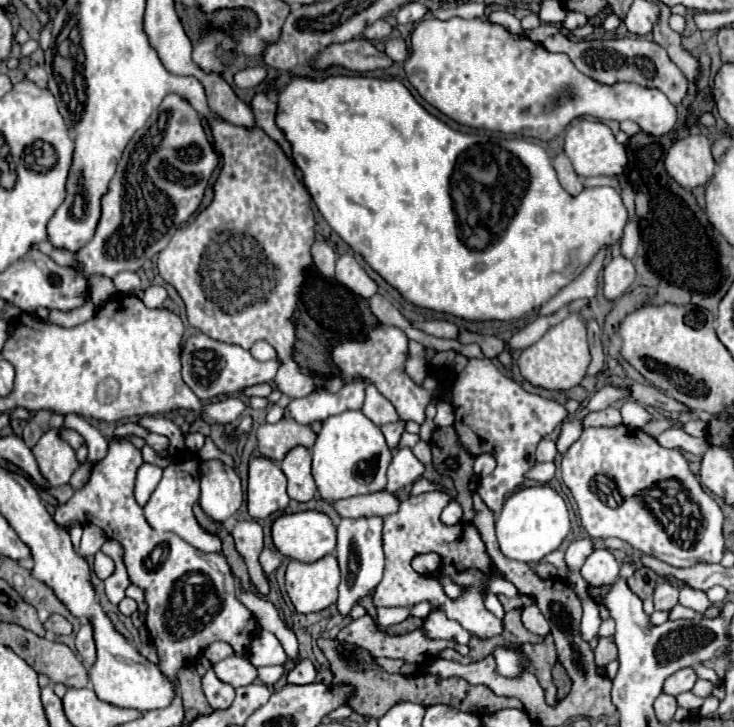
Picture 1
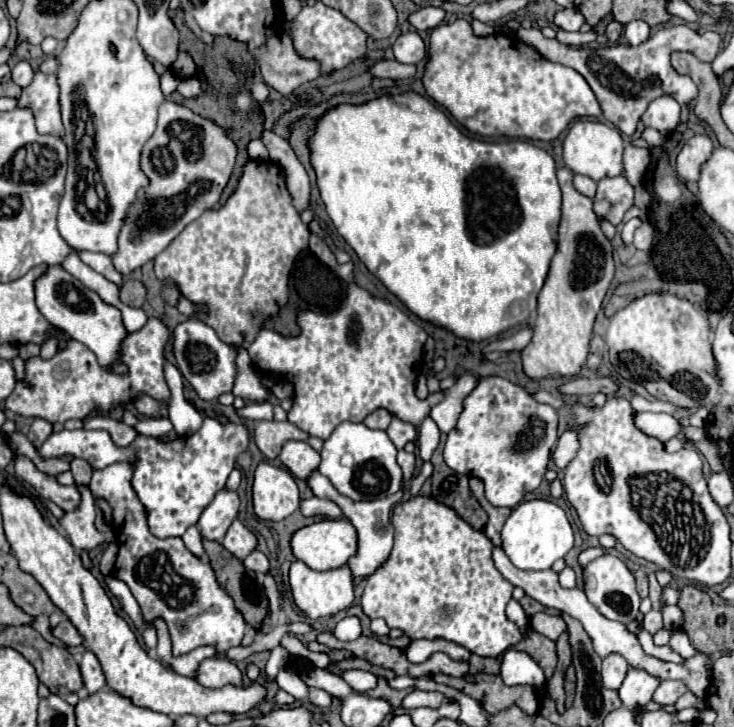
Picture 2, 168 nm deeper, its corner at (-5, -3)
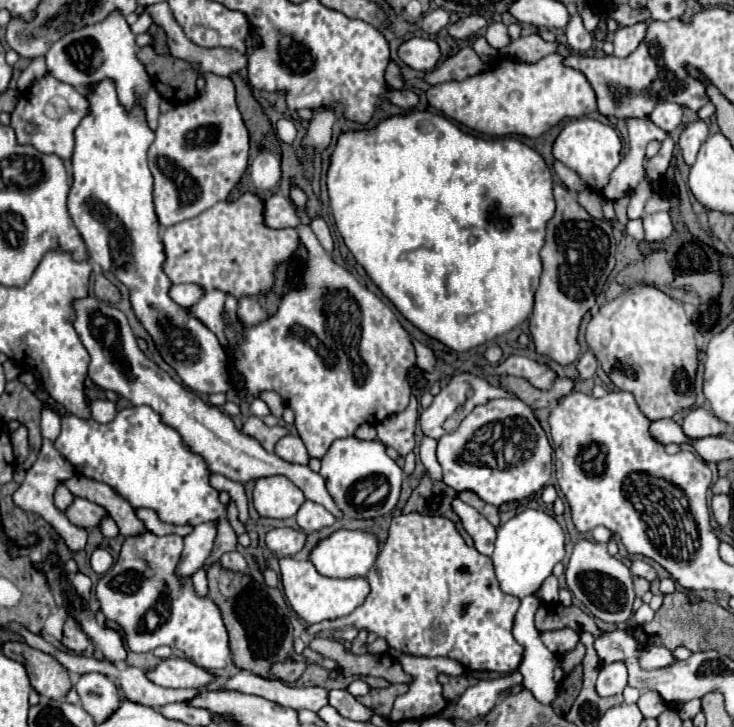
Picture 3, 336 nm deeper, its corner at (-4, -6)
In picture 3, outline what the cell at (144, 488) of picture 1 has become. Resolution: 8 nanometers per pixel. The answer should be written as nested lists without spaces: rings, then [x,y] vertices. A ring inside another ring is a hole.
[[[42,407],[42,437],[54,441],[58,435],[60,435],[60,417],[52,409]]]

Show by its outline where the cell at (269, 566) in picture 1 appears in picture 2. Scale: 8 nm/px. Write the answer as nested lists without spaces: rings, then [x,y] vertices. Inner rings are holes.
[[[253,550],[245,560],[243,560],[243,566],[247,568],[247,570],[253,570],[253,572],[261,572],[261,574],[265,574],[265,572],[269,572],[269,560],[267,560],[267,556],[263,554],[263,552],[259,552],[259,550]]]

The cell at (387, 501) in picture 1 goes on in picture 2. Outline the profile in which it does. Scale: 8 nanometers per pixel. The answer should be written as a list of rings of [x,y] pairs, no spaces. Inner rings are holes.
[[[307,498],[301,500],[301,514],[305,518],[311,516],[325,516],[325,518],[341,518],[343,512],[337,508],[337,504],[333,504],[331,500],[321,500],[321,498]]]

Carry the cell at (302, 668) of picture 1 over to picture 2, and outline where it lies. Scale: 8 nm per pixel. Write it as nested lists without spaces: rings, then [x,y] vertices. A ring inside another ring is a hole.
[[[311,688],[311,692],[309,692],[309,700],[311,700],[311,704],[313,706],[319,706],[319,708],[331,708],[331,704],[333,704],[333,700],[331,700],[331,696],[327,694],[327,692],[323,692],[323,690],[317,690],[317,688]]]

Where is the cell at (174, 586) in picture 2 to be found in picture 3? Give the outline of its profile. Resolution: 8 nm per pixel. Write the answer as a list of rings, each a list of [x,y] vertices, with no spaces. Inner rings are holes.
[[[150,531],[136,537],[126,537],[122,551],[112,569],[96,585],[96,597],[100,601],[100,611],[108,621],[116,621],[124,641],[130,651],[152,651],[158,645],[168,645],[184,653],[196,665],[209,669],[216,680],[208,689],[219,689],[240,670],[232,660],[232,647],[228,647],[228,631],[220,619],[220,609],[210,597],[200,597],[194,591],[192,579],[180,583],[176,575],[176,563],[180,561],[180,551],[184,539],[180,535],[158,537]],[[146,619],[166,619],[162,625],[150,629]],[[224,669],[224,672],[214,672]],[[220,685],[220,686],[219,686]]]

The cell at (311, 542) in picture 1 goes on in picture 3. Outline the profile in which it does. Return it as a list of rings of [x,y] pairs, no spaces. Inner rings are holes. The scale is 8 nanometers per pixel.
[[[338,529],[310,551],[310,561],[324,577],[364,577],[374,565],[378,539],[366,531]]]

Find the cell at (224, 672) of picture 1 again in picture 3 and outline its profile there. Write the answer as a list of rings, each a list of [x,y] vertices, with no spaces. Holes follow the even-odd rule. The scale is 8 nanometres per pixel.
[[[180,657],[162,661],[152,671],[148,671],[146,677],[160,687],[172,687],[172,689],[204,689],[216,679],[214,673],[198,667],[190,659]]]

